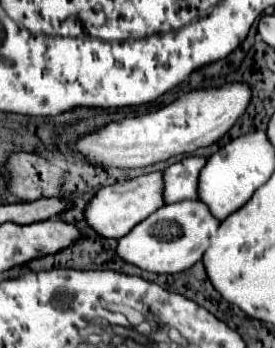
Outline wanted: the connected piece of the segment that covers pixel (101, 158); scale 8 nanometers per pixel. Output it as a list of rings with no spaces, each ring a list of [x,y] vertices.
[[[244,83],[224,85],[218,89],[192,91],[188,95],[182,95],[168,107],[160,107],[148,115],[110,123],[104,129],[74,143],[72,149],[82,153],[86,161],[100,165],[104,169],[106,167],[134,169],[134,167],[154,165],[174,155],[186,155],[196,151],[198,147],[212,145],[246,111],[248,101],[250,101],[250,87]]]

